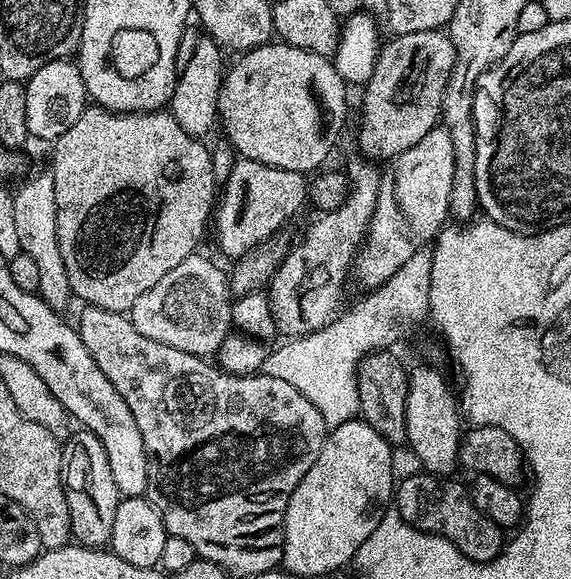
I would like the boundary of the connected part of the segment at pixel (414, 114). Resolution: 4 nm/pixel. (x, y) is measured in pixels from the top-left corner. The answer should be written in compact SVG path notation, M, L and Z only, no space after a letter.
M444 30L397 34L389 39L381 45L370 80L362 86L364 103L356 142L368 160L397 158L438 125L442 96L456 59L454 44Z

